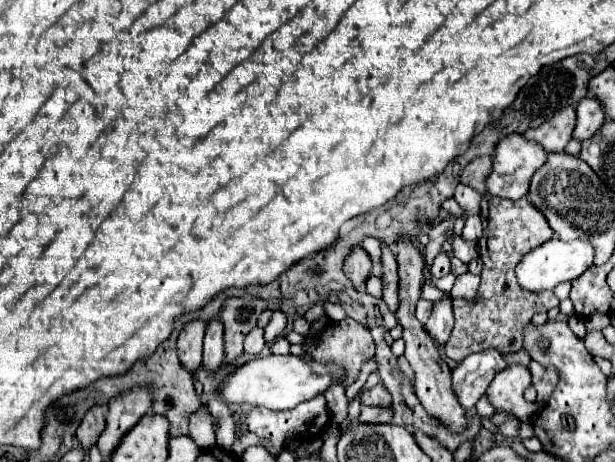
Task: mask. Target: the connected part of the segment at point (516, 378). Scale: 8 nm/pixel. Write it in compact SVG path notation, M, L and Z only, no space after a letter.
M512 365L492 379L486 395L490 405L498 413L512 413L522 423L536 421L536 413L540 411L536 403L528 403L524 399L524 389L530 387L530 373L522 365Z

